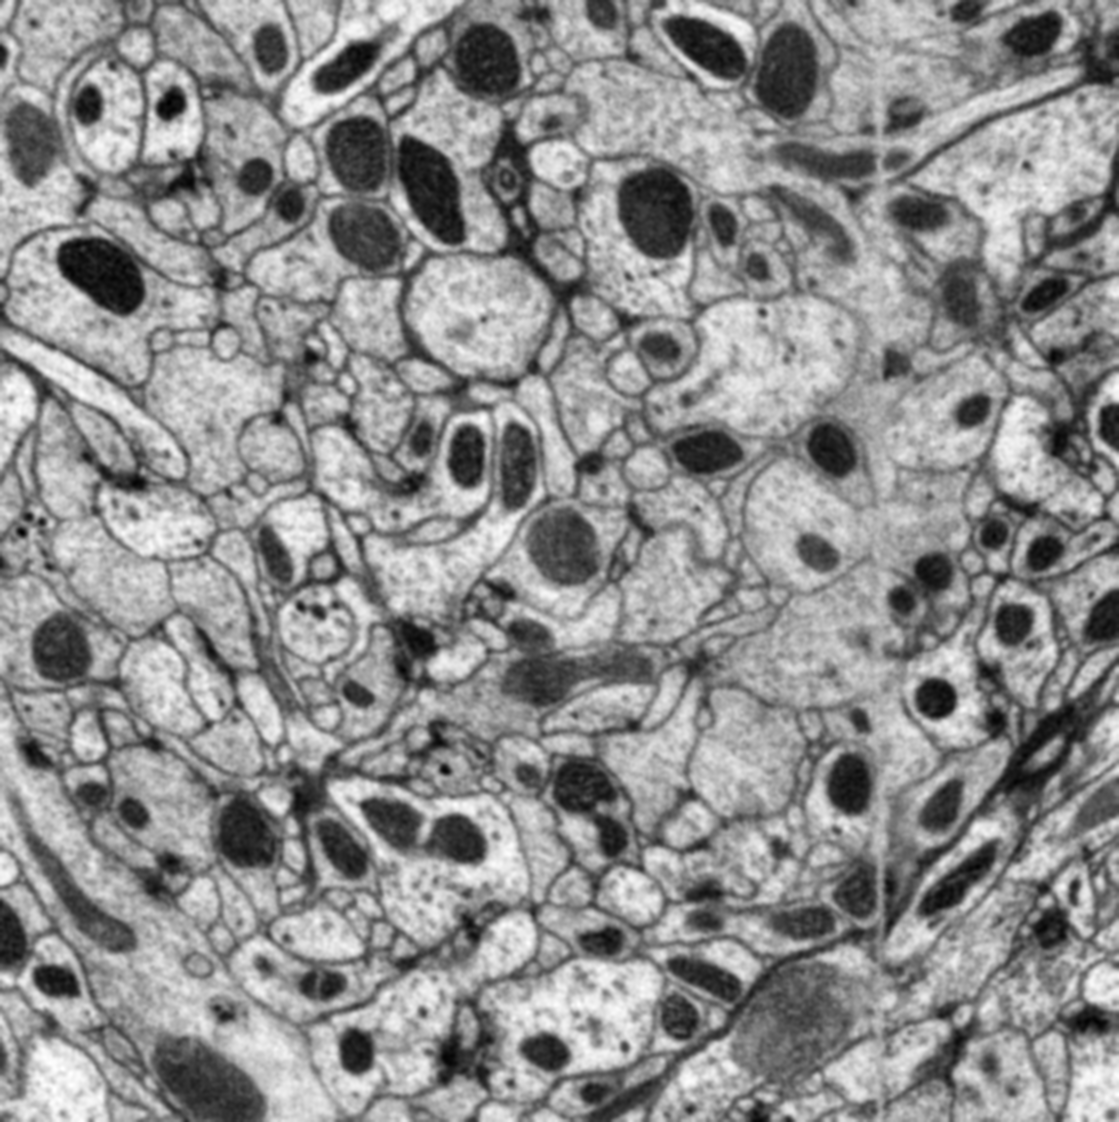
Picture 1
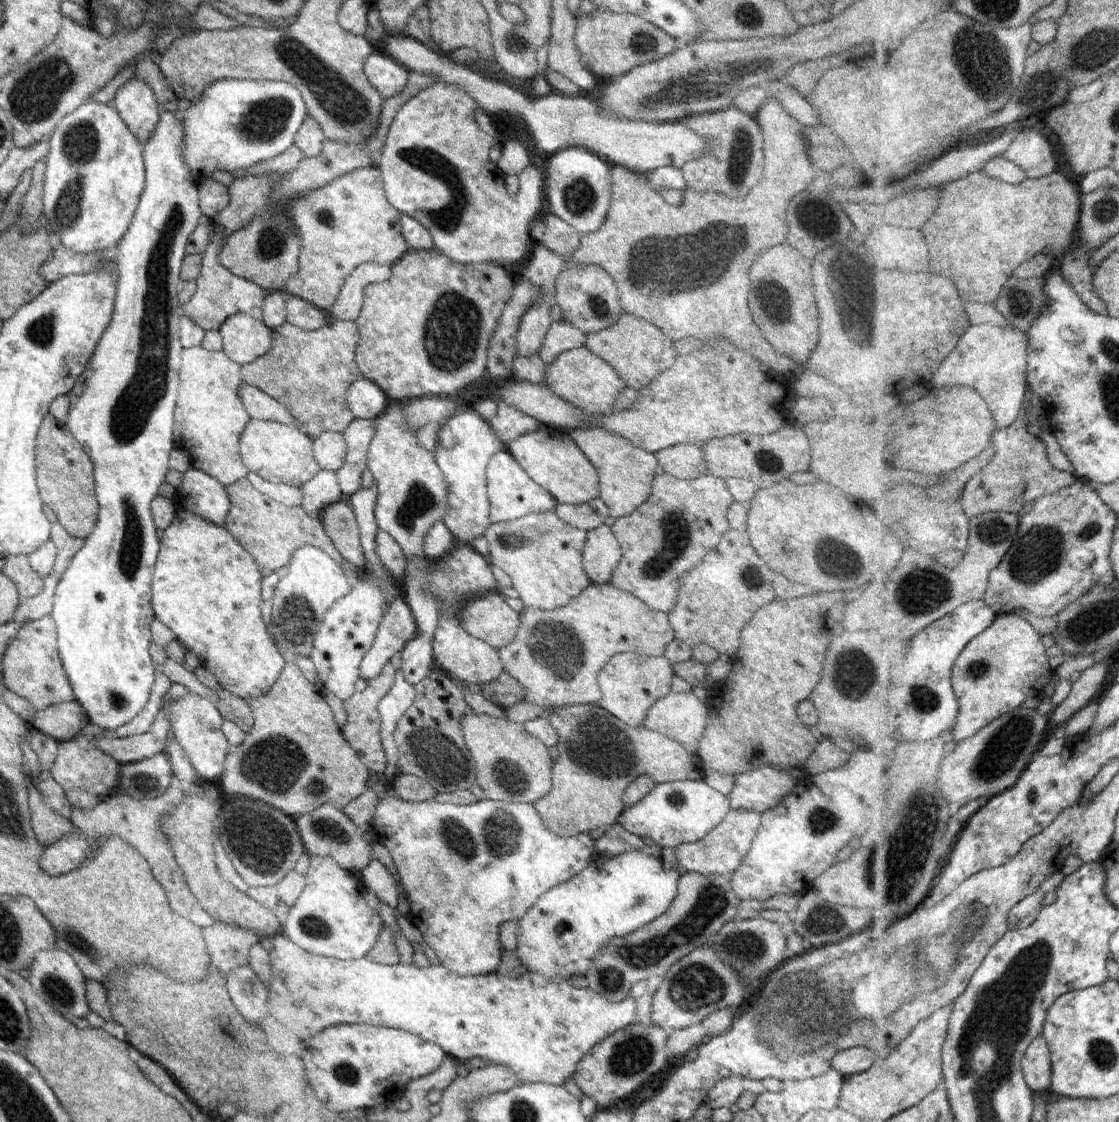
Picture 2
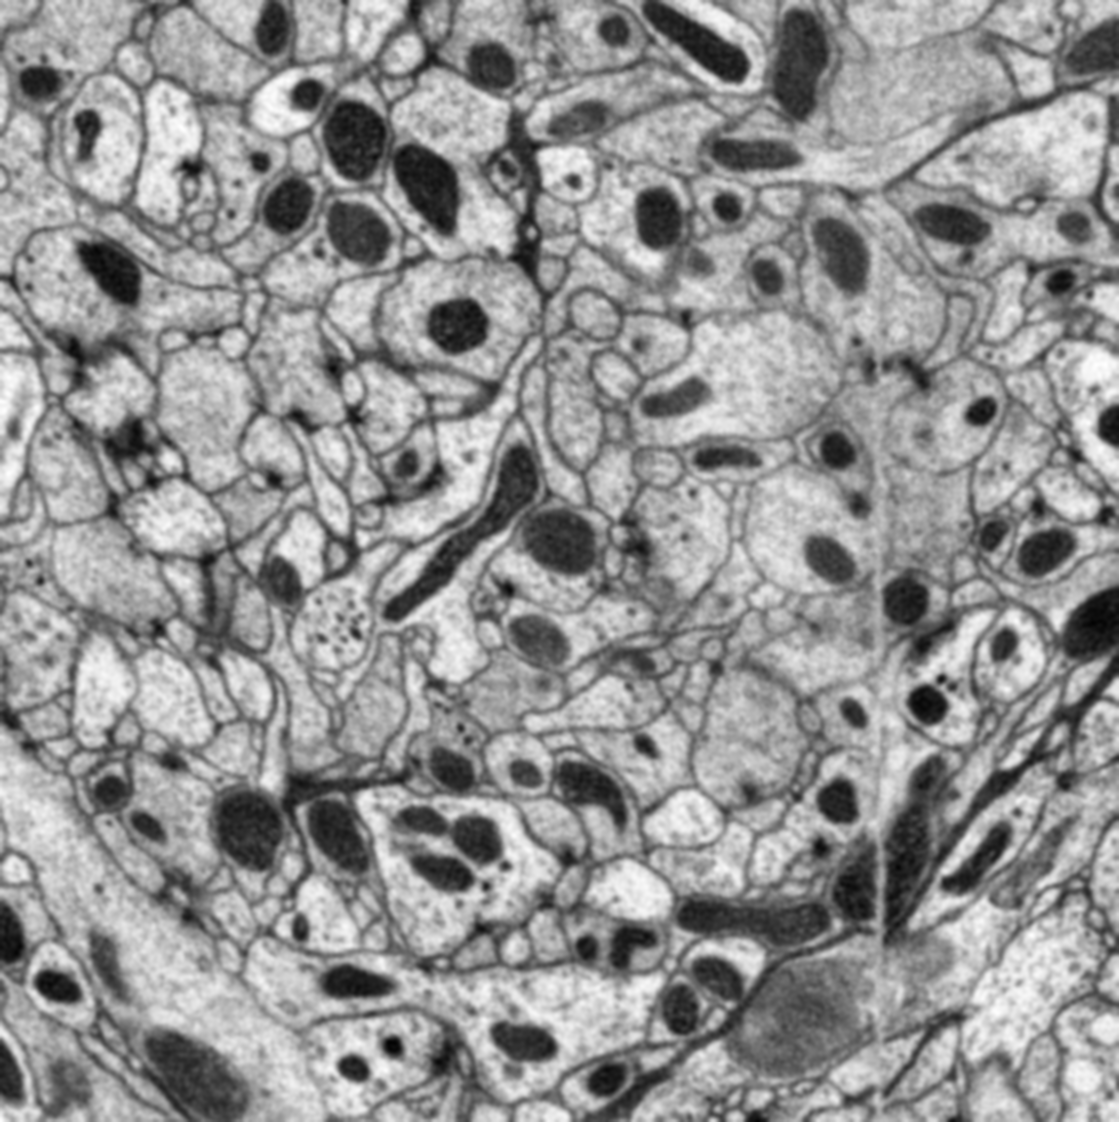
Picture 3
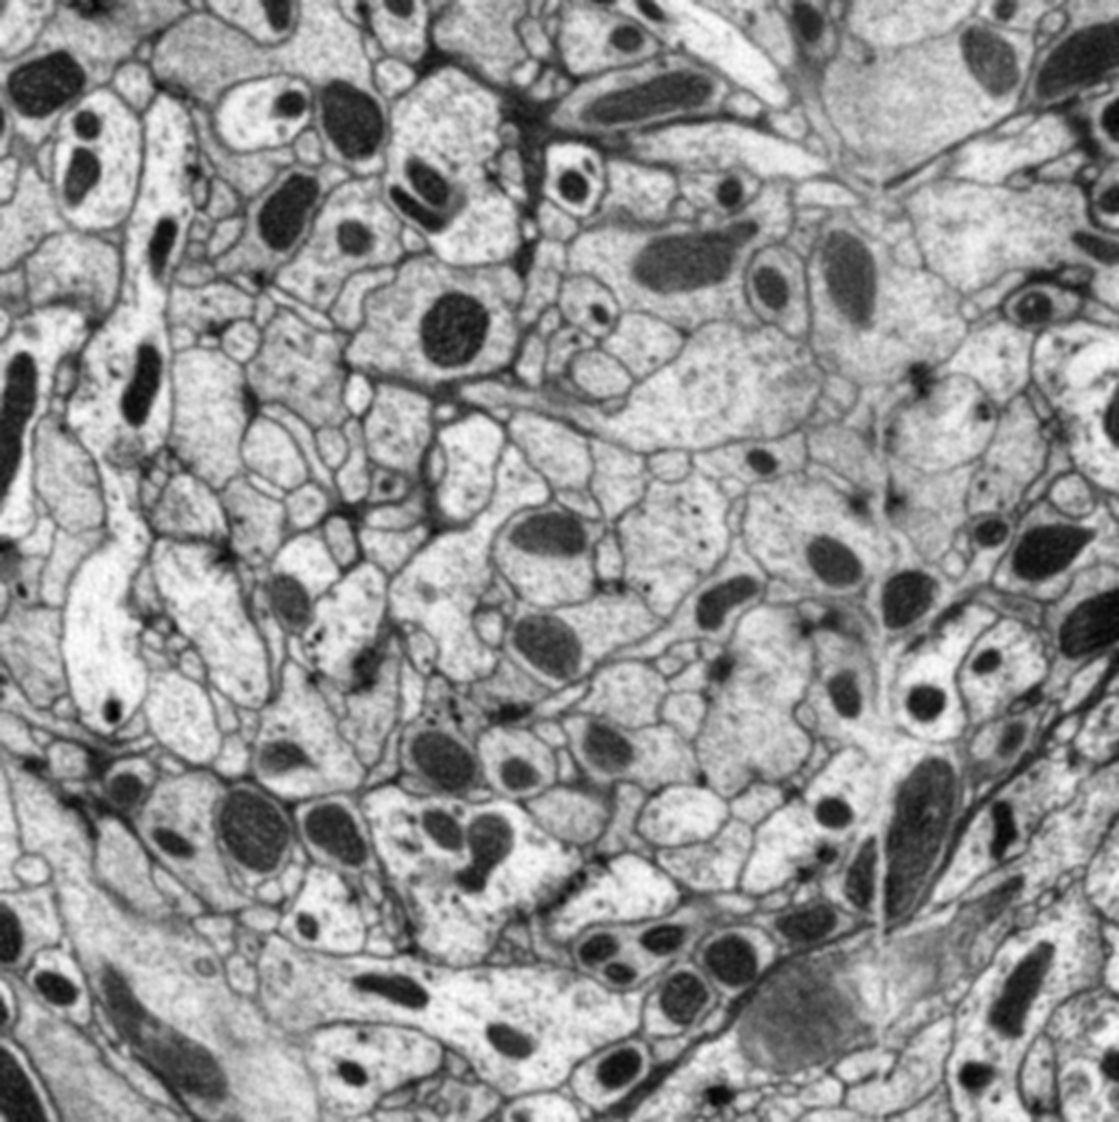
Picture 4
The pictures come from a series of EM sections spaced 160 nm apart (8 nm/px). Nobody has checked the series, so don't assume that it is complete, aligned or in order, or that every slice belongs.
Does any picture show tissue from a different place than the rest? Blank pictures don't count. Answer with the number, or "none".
none

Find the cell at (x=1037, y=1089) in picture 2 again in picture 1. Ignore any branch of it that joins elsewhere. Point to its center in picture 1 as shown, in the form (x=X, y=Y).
(x=1052, y=1052)

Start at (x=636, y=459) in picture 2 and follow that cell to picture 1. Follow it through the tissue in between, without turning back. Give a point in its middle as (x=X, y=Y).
(x=600, y=483)

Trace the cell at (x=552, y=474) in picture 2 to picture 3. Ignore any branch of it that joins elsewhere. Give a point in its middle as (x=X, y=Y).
(x=576, y=424)

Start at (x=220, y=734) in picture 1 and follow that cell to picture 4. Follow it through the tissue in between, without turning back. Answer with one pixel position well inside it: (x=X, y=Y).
(x=233, y=764)

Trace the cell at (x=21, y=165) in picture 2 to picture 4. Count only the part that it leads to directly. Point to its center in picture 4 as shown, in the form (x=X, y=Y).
(x=1, y=182)

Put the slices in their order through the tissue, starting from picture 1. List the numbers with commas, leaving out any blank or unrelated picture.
1, 3, 4, 2

